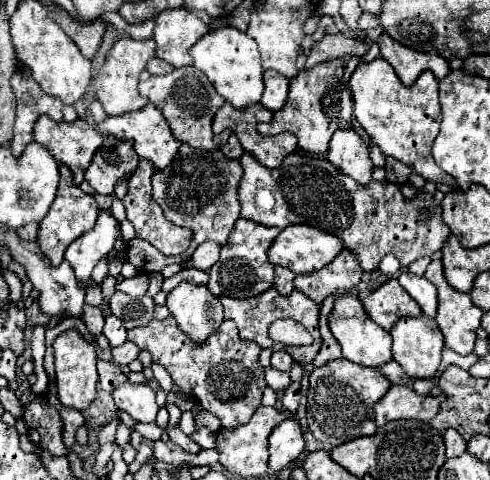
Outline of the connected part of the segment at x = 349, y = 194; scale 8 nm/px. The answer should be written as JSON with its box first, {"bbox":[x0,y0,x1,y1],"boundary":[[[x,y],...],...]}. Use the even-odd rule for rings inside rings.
{"bbox":[239,152,451,272],"boundary":[[[245,152],[239,162],[243,166],[243,178],[239,182],[243,218],[281,230],[291,224],[309,224],[331,232],[345,242],[347,250],[361,258],[359,264],[365,272],[377,270],[385,254],[393,254],[407,268],[417,258],[441,250],[441,244],[451,234],[441,220],[441,206],[435,204],[431,194],[421,192],[417,198],[405,200],[401,184],[373,180],[369,186],[359,186],[327,158],[293,152],[285,156],[281,168],[269,170]],[[423,210],[429,210],[429,220],[419,220]]]}

